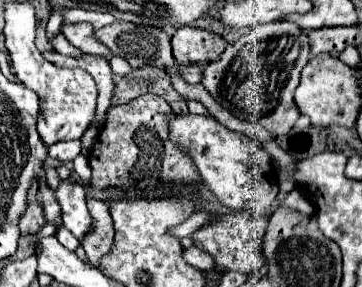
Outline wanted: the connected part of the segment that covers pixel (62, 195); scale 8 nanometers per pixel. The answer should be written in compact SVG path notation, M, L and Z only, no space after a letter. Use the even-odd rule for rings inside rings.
M71 175L69 179L59 181L55 197L57 197L57 203L61 207L63 225L77 239L81 239L93 227L93 219L91 219L91 215L87 211L87 205L85 205L85 189L83 189L83 185Z

